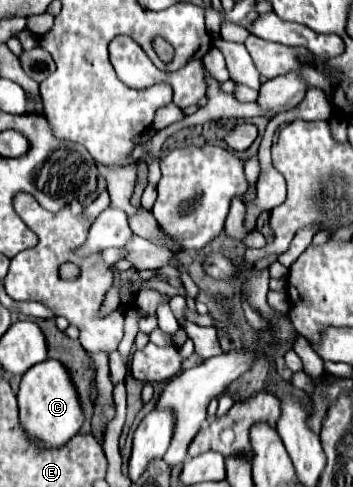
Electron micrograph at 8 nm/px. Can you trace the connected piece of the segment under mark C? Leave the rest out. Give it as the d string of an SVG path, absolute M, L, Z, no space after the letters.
M46 360L40 362L38 366L32 366L22 376L16 398L18 398L22 428L30 434L30 438L34 438L34 442L38 442L38 446L50 446L50 448L64 446L80 430L84 422L84 414L76 390L72 386L70 374L56 360Z

